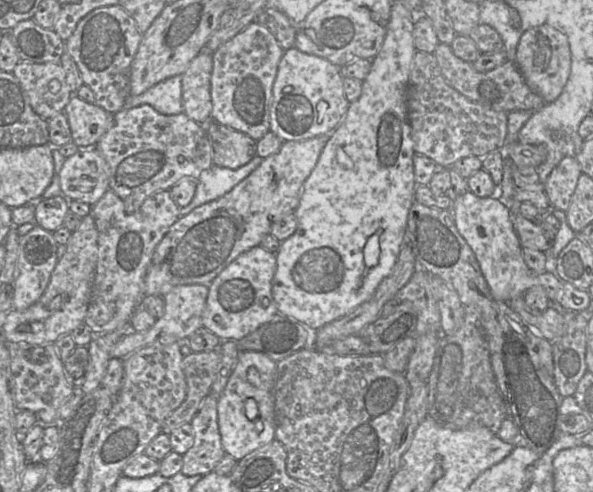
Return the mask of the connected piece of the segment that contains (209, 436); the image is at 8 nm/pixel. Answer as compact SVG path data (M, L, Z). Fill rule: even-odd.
M209 393L191 421L194 442L183 457L181 473L186 476L206 475L225 455L218 427L218 397Z

